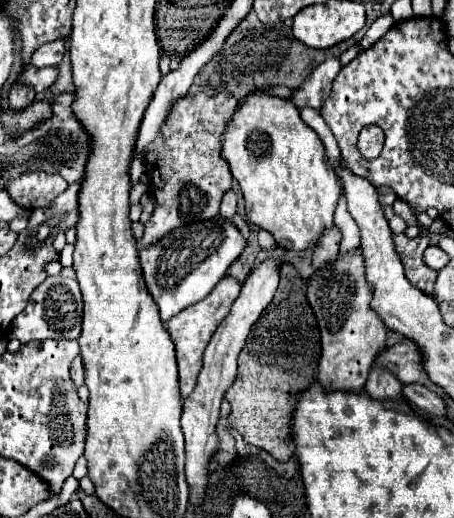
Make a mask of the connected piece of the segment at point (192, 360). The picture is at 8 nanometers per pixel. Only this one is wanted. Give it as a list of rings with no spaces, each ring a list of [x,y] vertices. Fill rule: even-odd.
[[[223,277],[221,283],[217,283],[217,287],[201,301],[185,307],[181,313],[177,313],[169,323],[167,329],[173,337],[175,349],[177,349],[177,363],[179,363],[179,383],[181,383],[181,397],[185,399],[197,381],[197,375],[201,371],[201,357],[203,351],[209,343],[209,339],[213,337],[213,331],[219,327],[219,323],[229,315],[229,309],[233,305],[233,301],[237,299],[241,291],[241,285],[233,279],[233,277]]]

